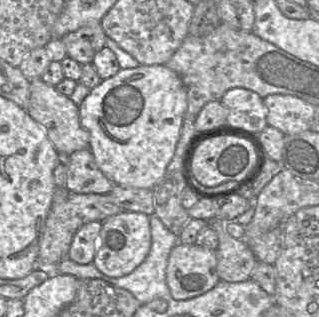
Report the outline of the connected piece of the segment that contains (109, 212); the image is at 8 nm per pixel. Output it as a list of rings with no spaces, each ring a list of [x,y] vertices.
[[[57,187],[46,218],[36,268],[56,271],[56,266],[68,256],[74,235],[83,225],[92,221],[103,222],[106,218],[122,211],[125,210],[116,203],[110,194],[78,194],[69,191],[66,187]]]

